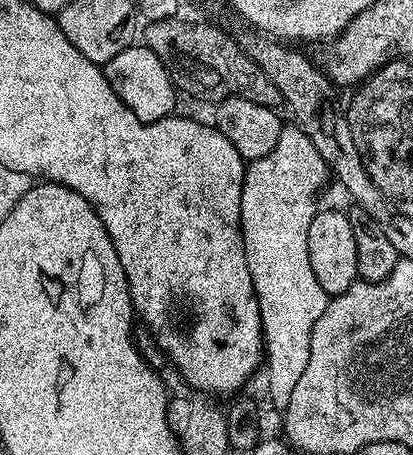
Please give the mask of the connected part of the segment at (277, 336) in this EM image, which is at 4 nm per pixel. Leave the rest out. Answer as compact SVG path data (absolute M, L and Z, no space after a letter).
M283 127L280 131L280 139L276 139L276 147L268 151L260 159L249 162L246 167L246 177L242 180L242 198L240 199L240 215L238 216L240 228L242 230L242 246L244 255L248 263L248 271L252 275L252 287L256 291L256 299L260 307L260 319L262 320L262 339L264 342L264 370L266 369L266 389L270 392L270 401L278 408L278 411L285 410L288 399L292 399L292 390L295 389L300 375L304 375L304 367L308 367L308 351L312 347L312 327L316 327L316 319L324 315L324 307L328 300L328 295L324 287L320 287L316 279L315 272L312 271L312 259L308 259L308 227L312 223L314 214L319 208L318 192L322 189L322 184L328 179L327 165L320 157L320 152L312 145L312 140L308 139L305 131L299 127Z

